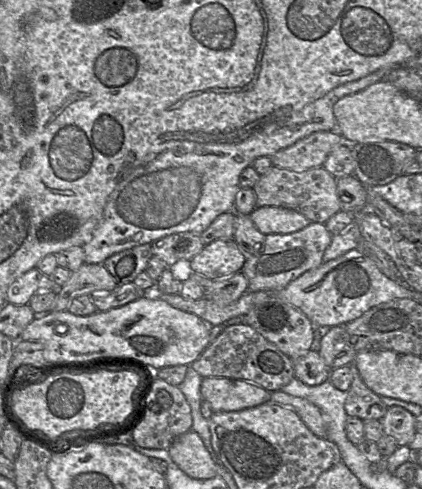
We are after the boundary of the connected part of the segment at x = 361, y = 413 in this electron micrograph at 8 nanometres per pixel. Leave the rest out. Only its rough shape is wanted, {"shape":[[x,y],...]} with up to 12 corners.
{"shape":[[354,363],[346,414],[381,420],[388,407],[366,386]]}

